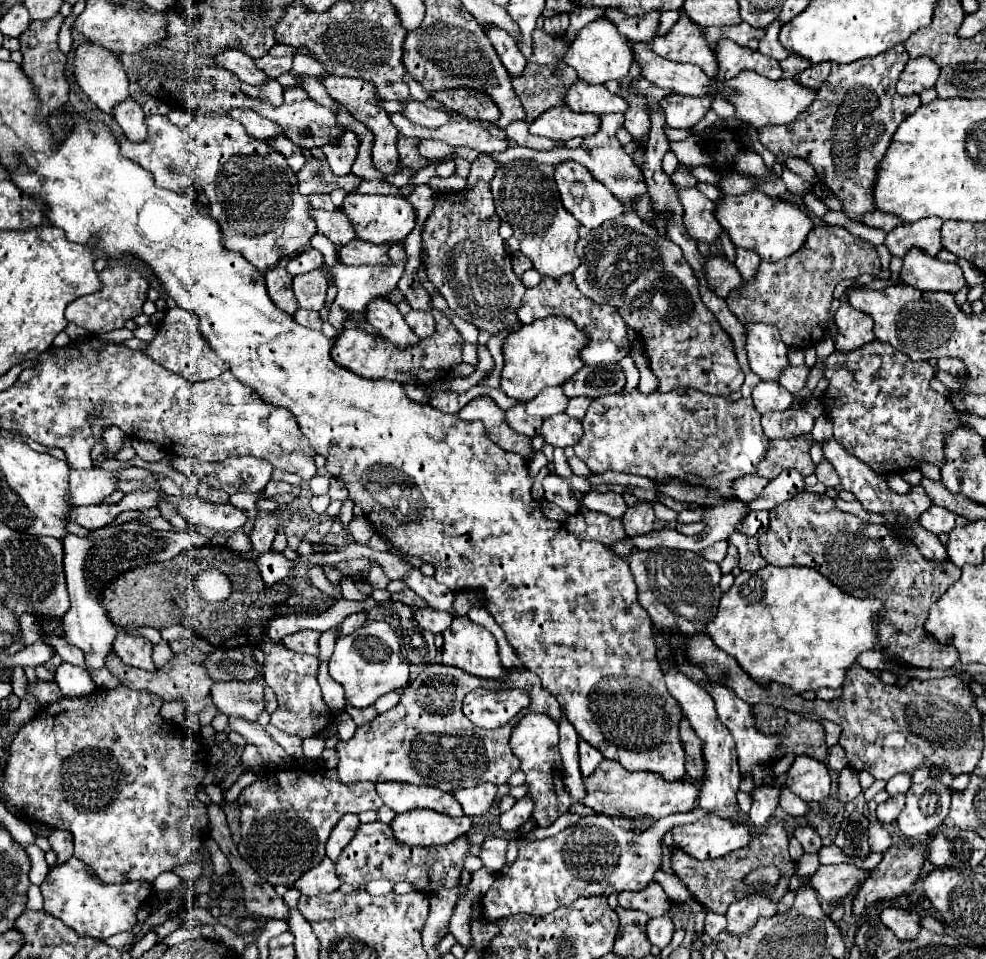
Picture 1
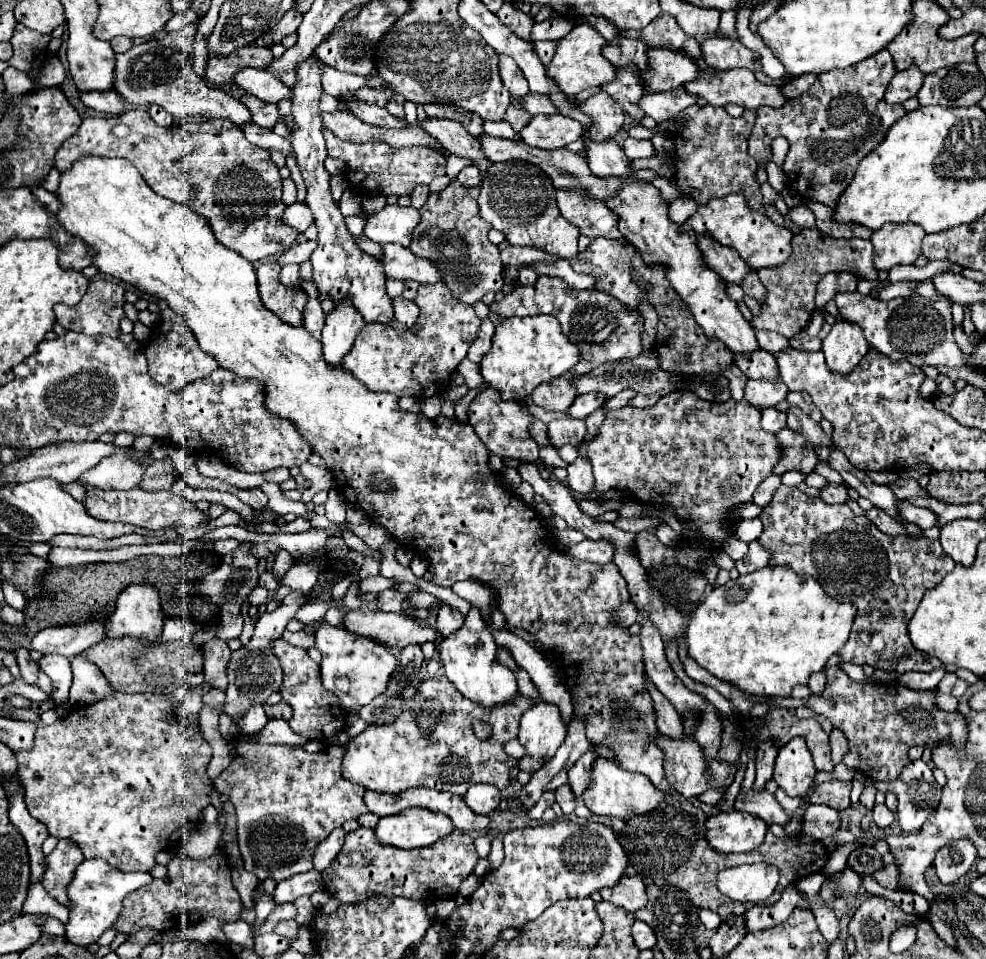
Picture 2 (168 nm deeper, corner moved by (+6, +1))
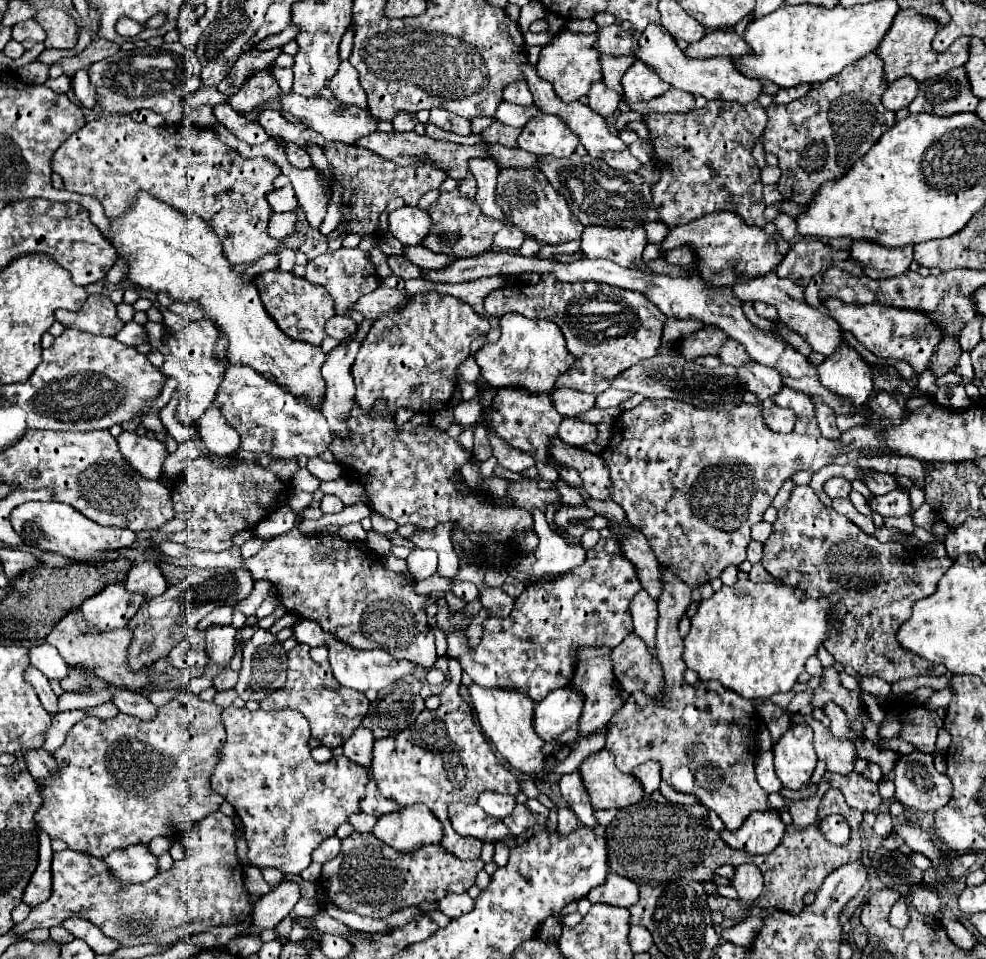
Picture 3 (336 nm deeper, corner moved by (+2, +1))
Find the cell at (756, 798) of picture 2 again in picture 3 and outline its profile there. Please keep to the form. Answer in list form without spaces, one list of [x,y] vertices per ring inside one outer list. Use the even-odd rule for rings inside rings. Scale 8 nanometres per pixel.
[[[659,566],[659,570],[661,596],[657,598],[657,658],[663,666],[665,694],[661,700],[645,694],[631,694],[607,726],[605,750],[615,756],[615,766],[621,772],[631,772],[635,766],[651,758],[661,762],[661,778],[671,788],[697,796],[701,804],[721,816],[725,828],[737,828],[747,814],[755,810],[771,810],[767,792],[755,778],[755,760],[751,760],[755,758],[759,718],[751,700],[721,686],[721,682],[685,682],[685,662],[681,658],[683,640],[677,624],[691,604],[693,590],[671,568]]]

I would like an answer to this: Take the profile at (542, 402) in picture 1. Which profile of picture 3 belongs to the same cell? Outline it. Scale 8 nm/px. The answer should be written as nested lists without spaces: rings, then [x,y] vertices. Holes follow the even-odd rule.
[[[571,388],[553,390],[551,400],[553,400],[555,410],[563,416],[575,416],[575,414],[587,412],[595,406],[595,396],[593,394],[585,394],[585,392],[571,390]]]

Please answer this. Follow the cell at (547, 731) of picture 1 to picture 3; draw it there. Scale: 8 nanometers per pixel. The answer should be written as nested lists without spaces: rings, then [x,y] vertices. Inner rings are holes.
[[[571,688],[551,690],[535,704],[533,728],[543,740],[569,744],[577,738],[577,718],[581,716],[583,698]]]

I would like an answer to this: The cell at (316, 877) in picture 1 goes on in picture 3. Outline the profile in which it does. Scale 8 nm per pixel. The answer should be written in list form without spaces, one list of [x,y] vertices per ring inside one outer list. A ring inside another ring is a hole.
[[[283,880],[279,888],[273,888],[267,896],[261,896],[253,906],[253,924],[243,934],[259,934],[261,928],[275,928],[301,898],[301,886],[297,882]]]

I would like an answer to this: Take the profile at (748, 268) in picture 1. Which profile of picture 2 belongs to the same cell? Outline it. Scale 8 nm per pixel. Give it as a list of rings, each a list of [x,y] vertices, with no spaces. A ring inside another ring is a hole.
[[[749,272],[749,274],[747,274],[747,278],[743,280],[741,288],[743,288],[743,292],[745,292],[747,296],[755,298],[759,304],[763,304],[763,302],[765,302],[765,286],[759,282],[757,272]]]

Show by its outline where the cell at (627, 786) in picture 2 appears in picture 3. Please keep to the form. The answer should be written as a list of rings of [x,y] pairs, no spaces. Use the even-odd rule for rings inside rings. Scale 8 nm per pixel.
[[[607,750],[589,756],[579,766],[579,772],[595,810],[627,808],[645,796],[641,782],[633,774],[621,774]]]

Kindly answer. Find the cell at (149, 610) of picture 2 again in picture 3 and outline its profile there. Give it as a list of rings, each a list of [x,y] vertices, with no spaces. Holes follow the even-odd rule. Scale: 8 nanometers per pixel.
[[[153,544],[149,550],[145,548],[127,548],[123,550],[123,556],[133,562],[133,568],[129,570],[129,576],[125,580],[125,588],[129,592],[141,594],[145,600],[161,596],[167,590],[167,582],[157,568],[157,556],[159,550]]]

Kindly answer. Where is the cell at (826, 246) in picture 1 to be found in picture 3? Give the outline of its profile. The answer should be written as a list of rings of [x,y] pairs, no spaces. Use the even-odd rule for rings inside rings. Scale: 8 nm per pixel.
[[[801,238],[789,248],[787,256],[781,260],[775,272],[779,278],[789,278],[801,288],[807,288],[815,274],[847,258],[849,250],[837,250],[819,238]]]

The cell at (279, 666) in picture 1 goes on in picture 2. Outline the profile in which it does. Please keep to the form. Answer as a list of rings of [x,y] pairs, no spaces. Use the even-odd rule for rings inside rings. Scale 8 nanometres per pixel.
[[[279,638],[273,642],[273,652],[283,666],[283,686],[279,694],[293,708],[291,730],[309,740],[327,740],[329,736],[335,736],[337,732],[345,730],[345,722],[339,722],[339,718],[347,718],[347,714],[345,710],[341,710],[341,702],[337,702],[337,696],[329,694],[329,690],[323,688],[319,664],[307,656],[307,650],[291,646],[289,642]]]

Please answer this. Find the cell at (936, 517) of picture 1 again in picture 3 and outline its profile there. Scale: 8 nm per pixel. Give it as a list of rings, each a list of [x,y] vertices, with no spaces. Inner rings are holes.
[[[893,490],[885,496],[875,496],[875,500],[869,506],[881,516],[913,516],[909,494],[901,490]]]

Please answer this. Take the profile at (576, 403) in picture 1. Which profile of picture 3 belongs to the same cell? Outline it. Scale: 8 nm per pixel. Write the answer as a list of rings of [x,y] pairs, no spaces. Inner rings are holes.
[[[609,388],[605,390],[603,394],[597,396],[595,400],[595,406],[597,408],[611,408],[611,406],[619,406],[623,400],[631,398],[631,394],[625,394],[623,390],[615,390],[615,388]]]

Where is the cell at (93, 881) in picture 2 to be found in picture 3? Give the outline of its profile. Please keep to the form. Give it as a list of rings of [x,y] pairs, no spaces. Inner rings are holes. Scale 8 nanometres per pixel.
[[[131,846],[127,850],[113,850],[103,858],[109,874],[121,884],[143,884],[157,874],[157,858],[143,846]]]

